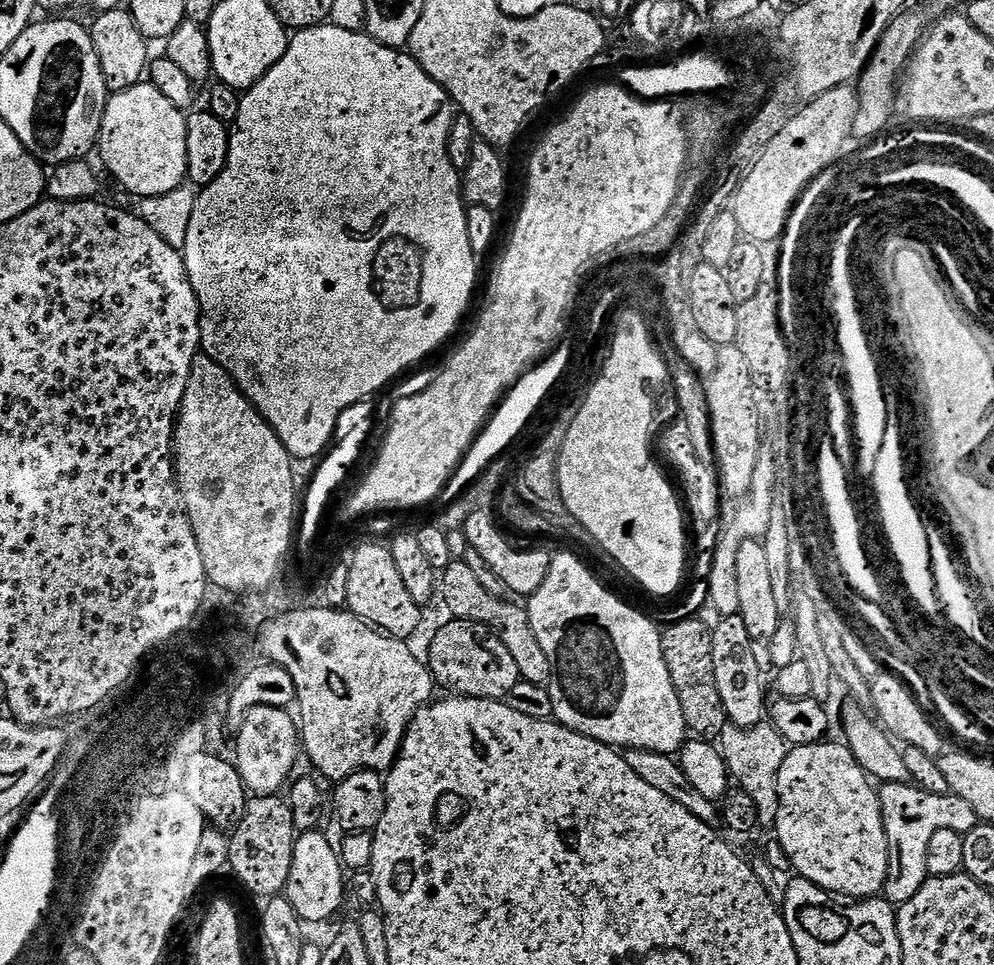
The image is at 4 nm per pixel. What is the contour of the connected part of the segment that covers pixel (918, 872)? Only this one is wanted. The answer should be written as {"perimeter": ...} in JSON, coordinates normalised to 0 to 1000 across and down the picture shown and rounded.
{"perimeter":[[[886,811],[883,824],[893,874],[893,905],[888,927],[894,937],[904,939],[915,935],[915,931],[920,931],[920,926],[924,926],[924,922],[935,909],[932,897],[932,881],[935,880],[936,868],[949,858],[967,864],[972,863],[984,851],[978,836],[972,831],[968,831],[968,827],[957,823],[952,825],[936,823],[919,811]]]}

